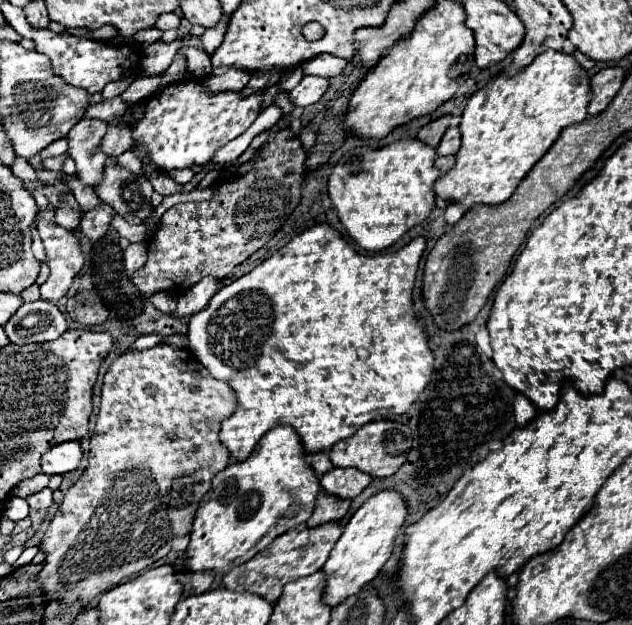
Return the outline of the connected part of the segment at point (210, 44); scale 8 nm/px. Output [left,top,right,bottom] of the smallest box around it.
[201,19,227,55]

